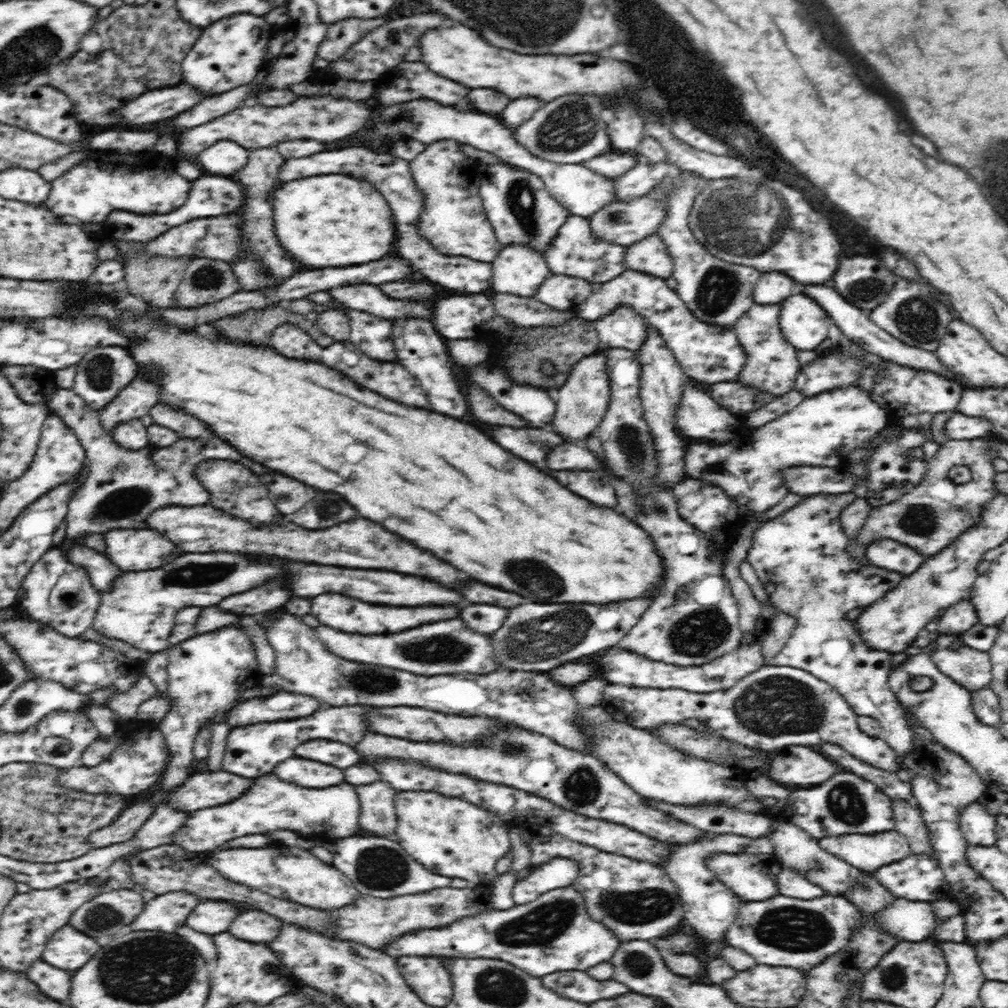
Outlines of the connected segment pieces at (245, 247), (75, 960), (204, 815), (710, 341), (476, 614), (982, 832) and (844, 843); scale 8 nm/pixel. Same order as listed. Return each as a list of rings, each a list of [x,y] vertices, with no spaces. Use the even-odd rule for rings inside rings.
[[[266,146],[266,148],[249,152],[246,166],[232,176],[232,179],[240,183],[244,189],[245,203],[238,210],[242,217],[242,225],[244,225],[241,232],[241,257],[229,265],[244,292],[284,284],[286,279],[296,272],[294,260],[290,258],[290,254],[286,254],[280,248],[278,238],[274,234],[273,208],[272,203],[269,202],[274,188],[279,185],[276,178],[282,164],[284,164],[284,158],[277,147]]]
[[[66,924],[47,939],[41,960],[62,970],[78,970],[98,950],[100,945],[94,937],[86,936]]]
[[[274,774],[256,778],[251,782],[249,789],[236,800],[189,813],[184,824],[173,834],[172,844],[188,852],[204,854],[214,851],[218,846],[222,846],[234,838],[248,836],[248,834],[266,834],[272,830],[292,830],[302,836],[312,834],[312,838],[340,839],[352,836],[360,830],[360,802],[358,802],[358,794],[354,792],[354,786],[350,786],[350,784],[340,784],[334,788],[300,788],[296,784],[288,784],[284,780],[278,780]]]
[[[627,268],[620,276],[597,284],[590,296],[577,306],[576,318],[597,321],[598,318],[610,314],[618,305],[626,305],[644,319],[648,319],[650,325],[664,339],[665,346],[673,352],[688,380],[710,385],[737,380],[746,362],[746,355],[735,331],[698,320],[686,308],[678,293],[667,287],[662,277]]]
[[[474,604],[464,608],[460,617],[470,630],[490,635],[505,623],[508,613],[509,609],[502,606]]]
[[[978,802],[969,804],[959,816],[962,835],[970,845],[992,846],[996,842],[997,818]]]
[[[895,828],[872,835],[846,834],[824,837],[818,839],[818,845],[867,874],[911,854],[907,838]]]

